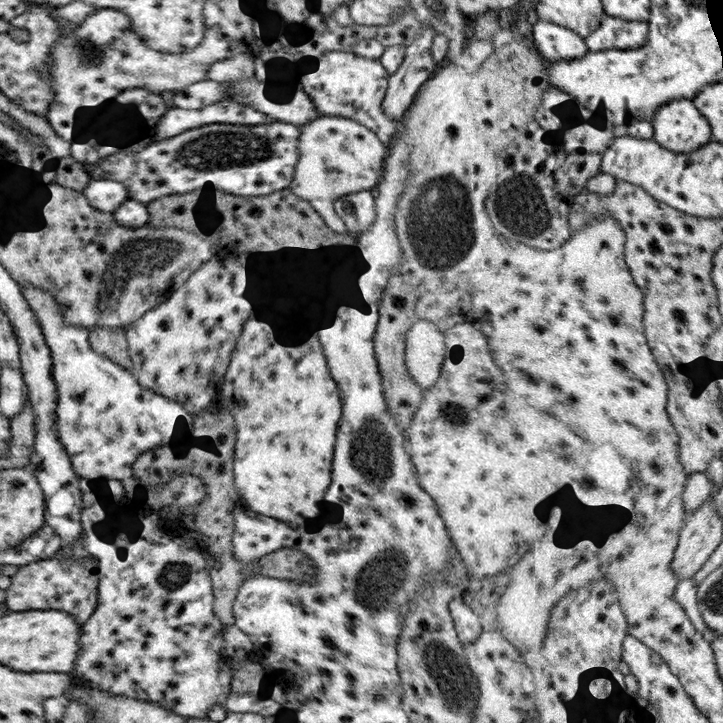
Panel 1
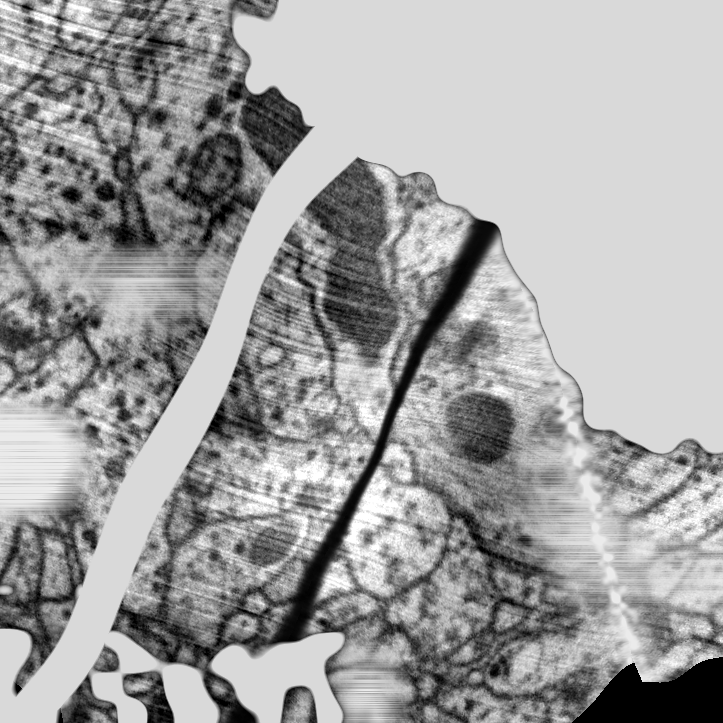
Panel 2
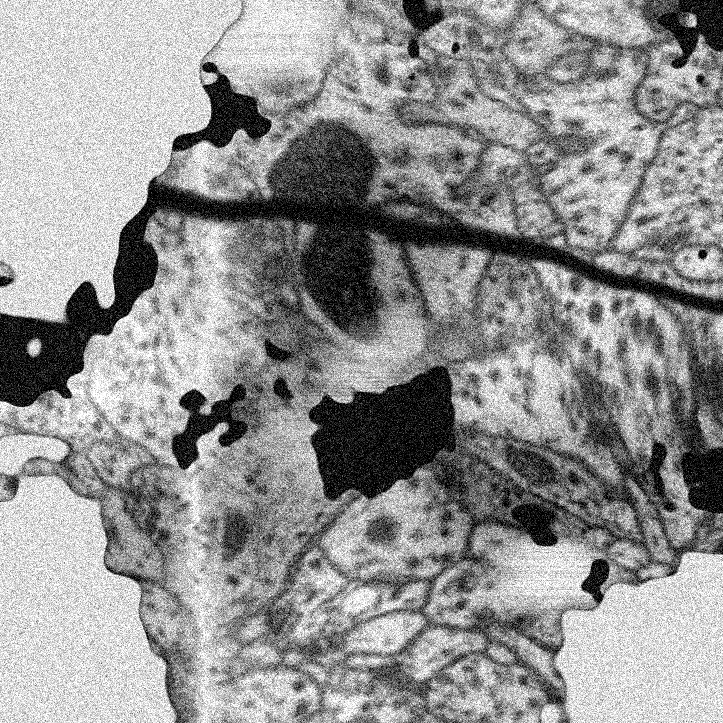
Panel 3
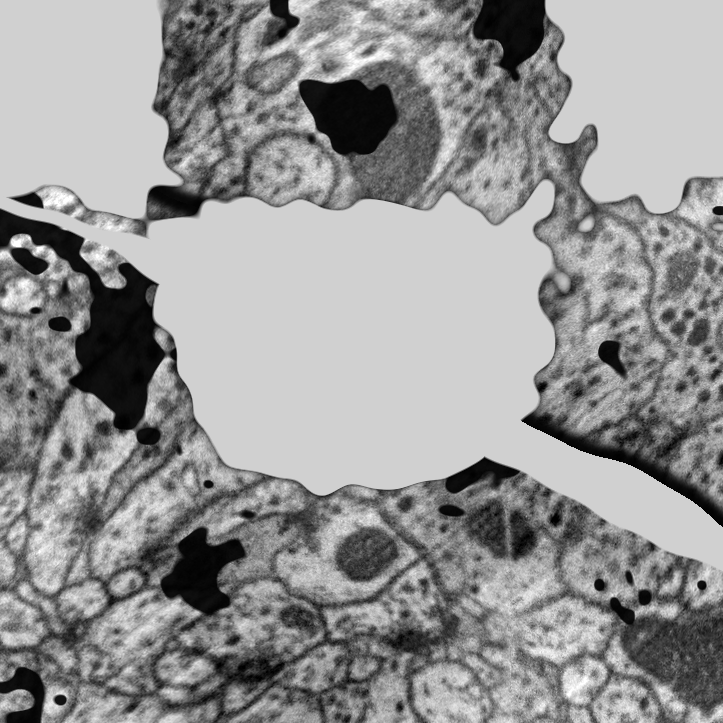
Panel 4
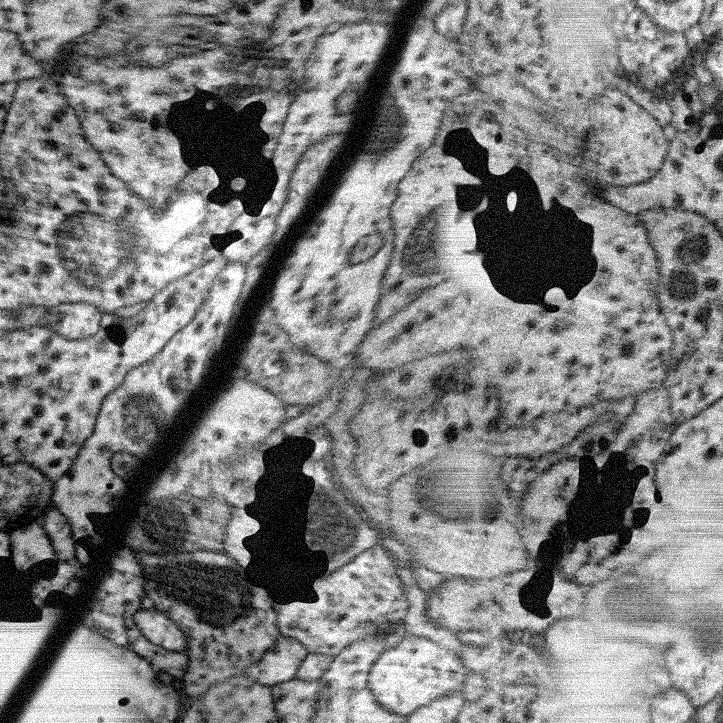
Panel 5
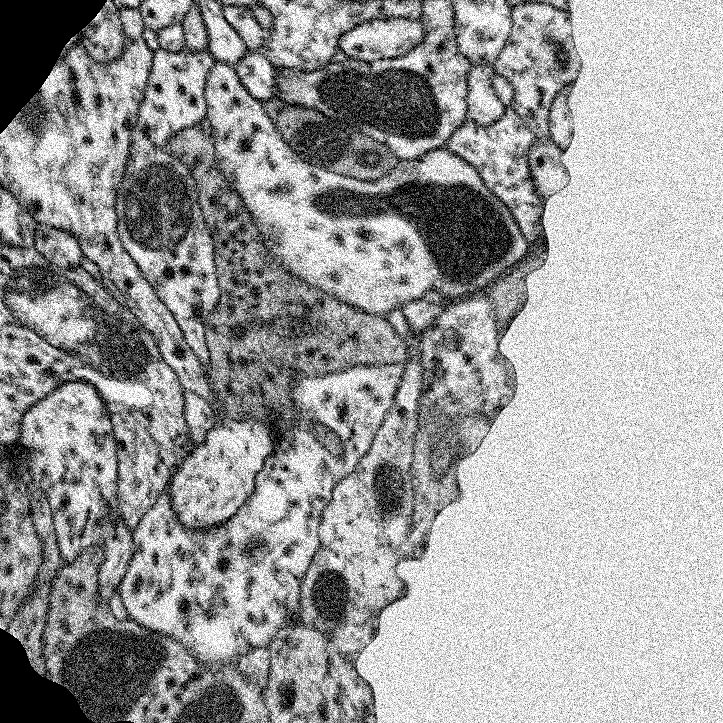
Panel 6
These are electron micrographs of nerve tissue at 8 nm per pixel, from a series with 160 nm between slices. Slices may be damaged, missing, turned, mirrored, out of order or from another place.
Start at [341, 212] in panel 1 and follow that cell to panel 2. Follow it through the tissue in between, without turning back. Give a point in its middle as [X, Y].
[396, 461]

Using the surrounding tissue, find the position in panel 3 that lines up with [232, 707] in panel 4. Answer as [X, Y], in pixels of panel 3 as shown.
[516, 665]

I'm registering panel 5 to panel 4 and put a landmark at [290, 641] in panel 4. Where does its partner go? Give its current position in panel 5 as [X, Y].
[245, 634]

